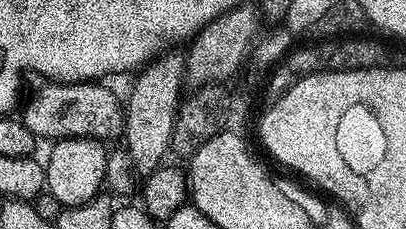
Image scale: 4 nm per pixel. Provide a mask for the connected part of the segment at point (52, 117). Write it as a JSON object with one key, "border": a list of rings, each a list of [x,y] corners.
{"border":[[[77,81],[75,83],[44,83],[44,86],[29,99],[24,105],[22,120],[26,127],[37,139],[52,137],[51,139],[63,139],[65,137],[95,137],[97,139],[119,138],[124,132],[125,106],[116,98],[112,89],[107,89],[107,84],[93,83],[91,81]]]}

